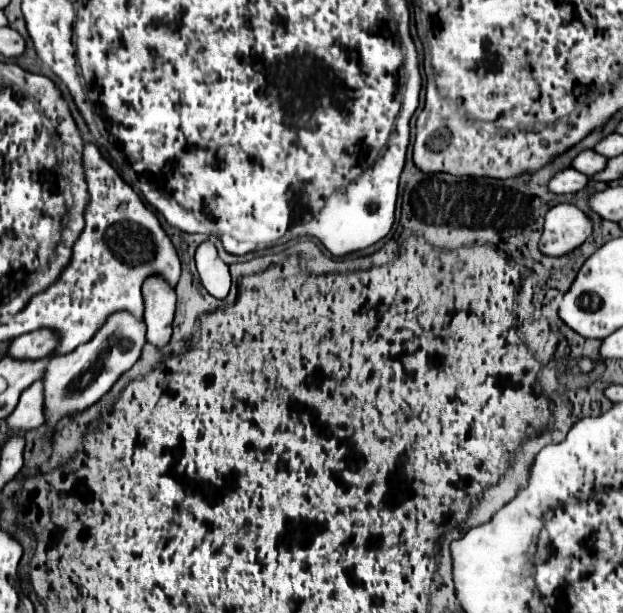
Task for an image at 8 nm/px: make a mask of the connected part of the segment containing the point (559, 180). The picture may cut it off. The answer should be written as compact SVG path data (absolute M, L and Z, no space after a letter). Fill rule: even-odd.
M566 168L560 174L556 174L550 182L548 188L556 194L576 194L578 190L582 190L588 184L588 176L580 174L574 168Z

